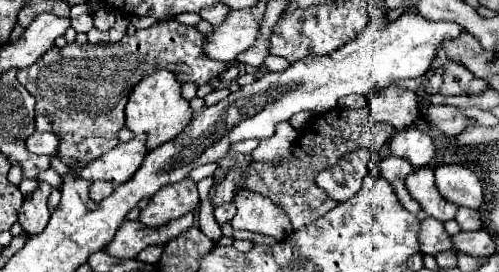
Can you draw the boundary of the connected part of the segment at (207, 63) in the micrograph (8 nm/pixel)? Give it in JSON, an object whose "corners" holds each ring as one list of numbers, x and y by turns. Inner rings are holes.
{"corners":[[164,21,164,23,154,23,148,29,138,29,134,35,124,35,118,43,68,43,66,47,58,49,52,47,48,53,44,53,34,65,20,69,18,71,18,81,22,87,28,89,28,93,36,99,36,117,34,117,34,127,40,133,56,133,60,137,58,145,58,157,62,163,90,163,98,159,98,155,114,149,118,145,118,131,124,127,124,107,128,103,130,91,150,73,156,69,166,69,172,71,174,77,180,83,194,83,194,85,204,85,210,79,218,77,228,65,224,63,214,63,212,59,206,59,202,55,202,43,204,35,198,33,190,25,180,25,176,21]]}

